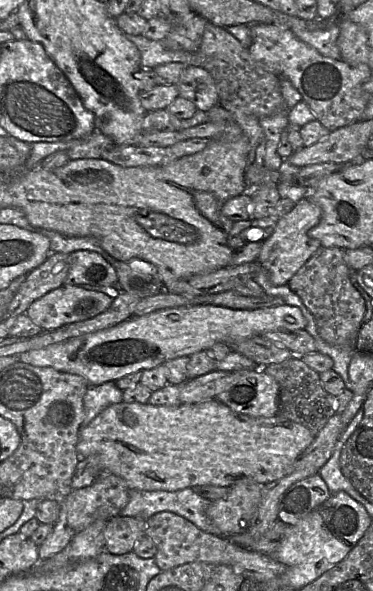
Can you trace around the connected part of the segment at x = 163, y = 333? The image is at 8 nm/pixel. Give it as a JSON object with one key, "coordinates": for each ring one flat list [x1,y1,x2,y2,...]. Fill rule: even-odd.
{"coordinates":[[286,304,254,310,215,305,188,305,131,317,100,331,24,352,19,355,18,360,78,375,88,385,100,385,138,371,155,368,178,357,190,357,197,352,210,349,219,342,229,346,235,341,262,335,268,331,295,331,305,329,306,325,307,320,301,310]]}

